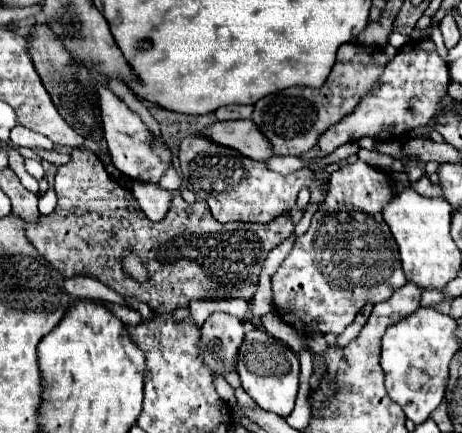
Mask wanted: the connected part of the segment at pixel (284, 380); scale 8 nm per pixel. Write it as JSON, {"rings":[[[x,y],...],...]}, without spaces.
{"rings":[[[262,329],[250,331],[244,337],[244,343],[238,353],[238,375],[242,381],[244,391],[264,409],[286,417],[294,409],[296,393],[298,393],[298,377],[300,377],[300,363],[298,355],[280,339],[268,335]]]}

